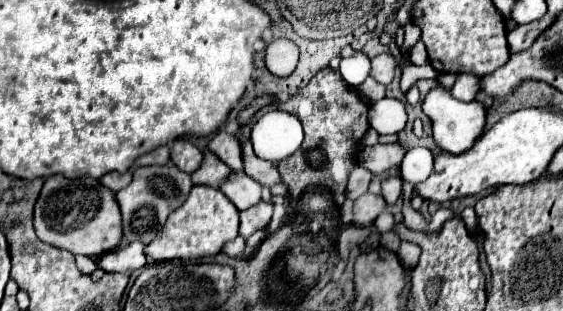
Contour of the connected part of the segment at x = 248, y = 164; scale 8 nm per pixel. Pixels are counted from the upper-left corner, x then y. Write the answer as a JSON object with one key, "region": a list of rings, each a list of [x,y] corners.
{"region":[[[250,141],[242,143],[242,157],[244,157],[244,173],[250,175],[260,185],[272,187],[276,183],[282,183],[282,177],[280,177],[278,169],[274,169],[274,165],[270,161],[264,161],[264,159],[256,157]]]}

